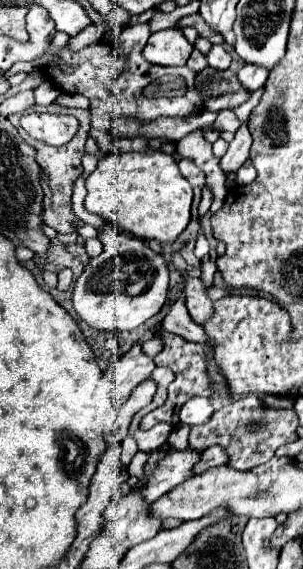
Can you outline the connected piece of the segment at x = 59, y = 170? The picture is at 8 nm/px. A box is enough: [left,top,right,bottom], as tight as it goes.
[23,110,89,234]

